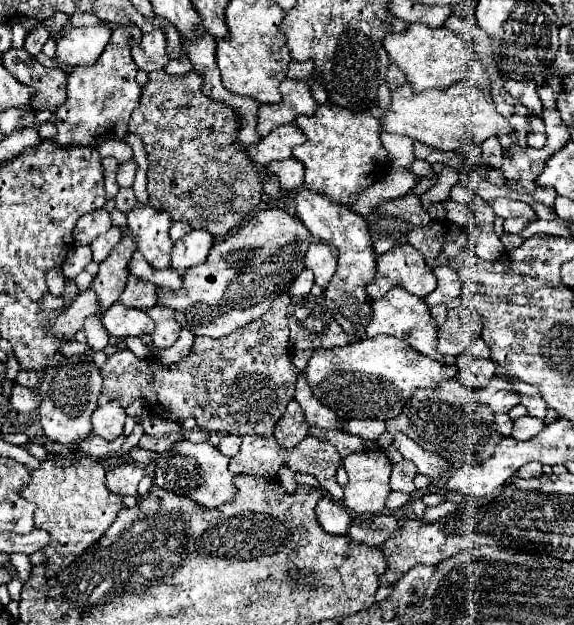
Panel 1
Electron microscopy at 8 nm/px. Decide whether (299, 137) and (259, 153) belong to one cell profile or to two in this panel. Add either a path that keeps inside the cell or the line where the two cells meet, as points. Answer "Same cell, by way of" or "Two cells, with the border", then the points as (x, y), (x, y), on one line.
Same cell, by way of (266, 146)

